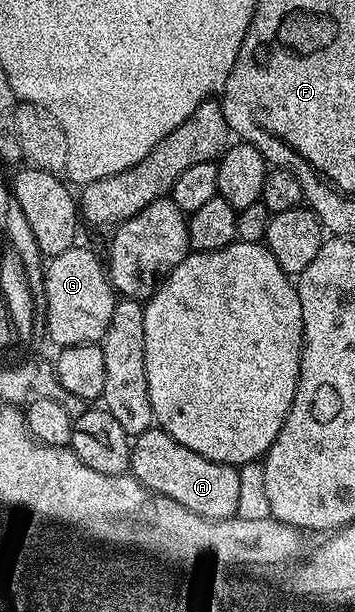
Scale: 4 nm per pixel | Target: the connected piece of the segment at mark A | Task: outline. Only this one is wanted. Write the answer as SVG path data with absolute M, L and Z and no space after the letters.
M159 426L149 428L132 441L129 449L129 472L140 484L147 486L152 492L158 492L179 502L179 506L187 506L187 510L191 510L203 518L232 520L237 515L239 506L238 469L231 464L220 464L211 458L203 458L203 454L195 454L195 450L187 450L187 446L175 442L175 438L171 438L171 434L167 434Z

